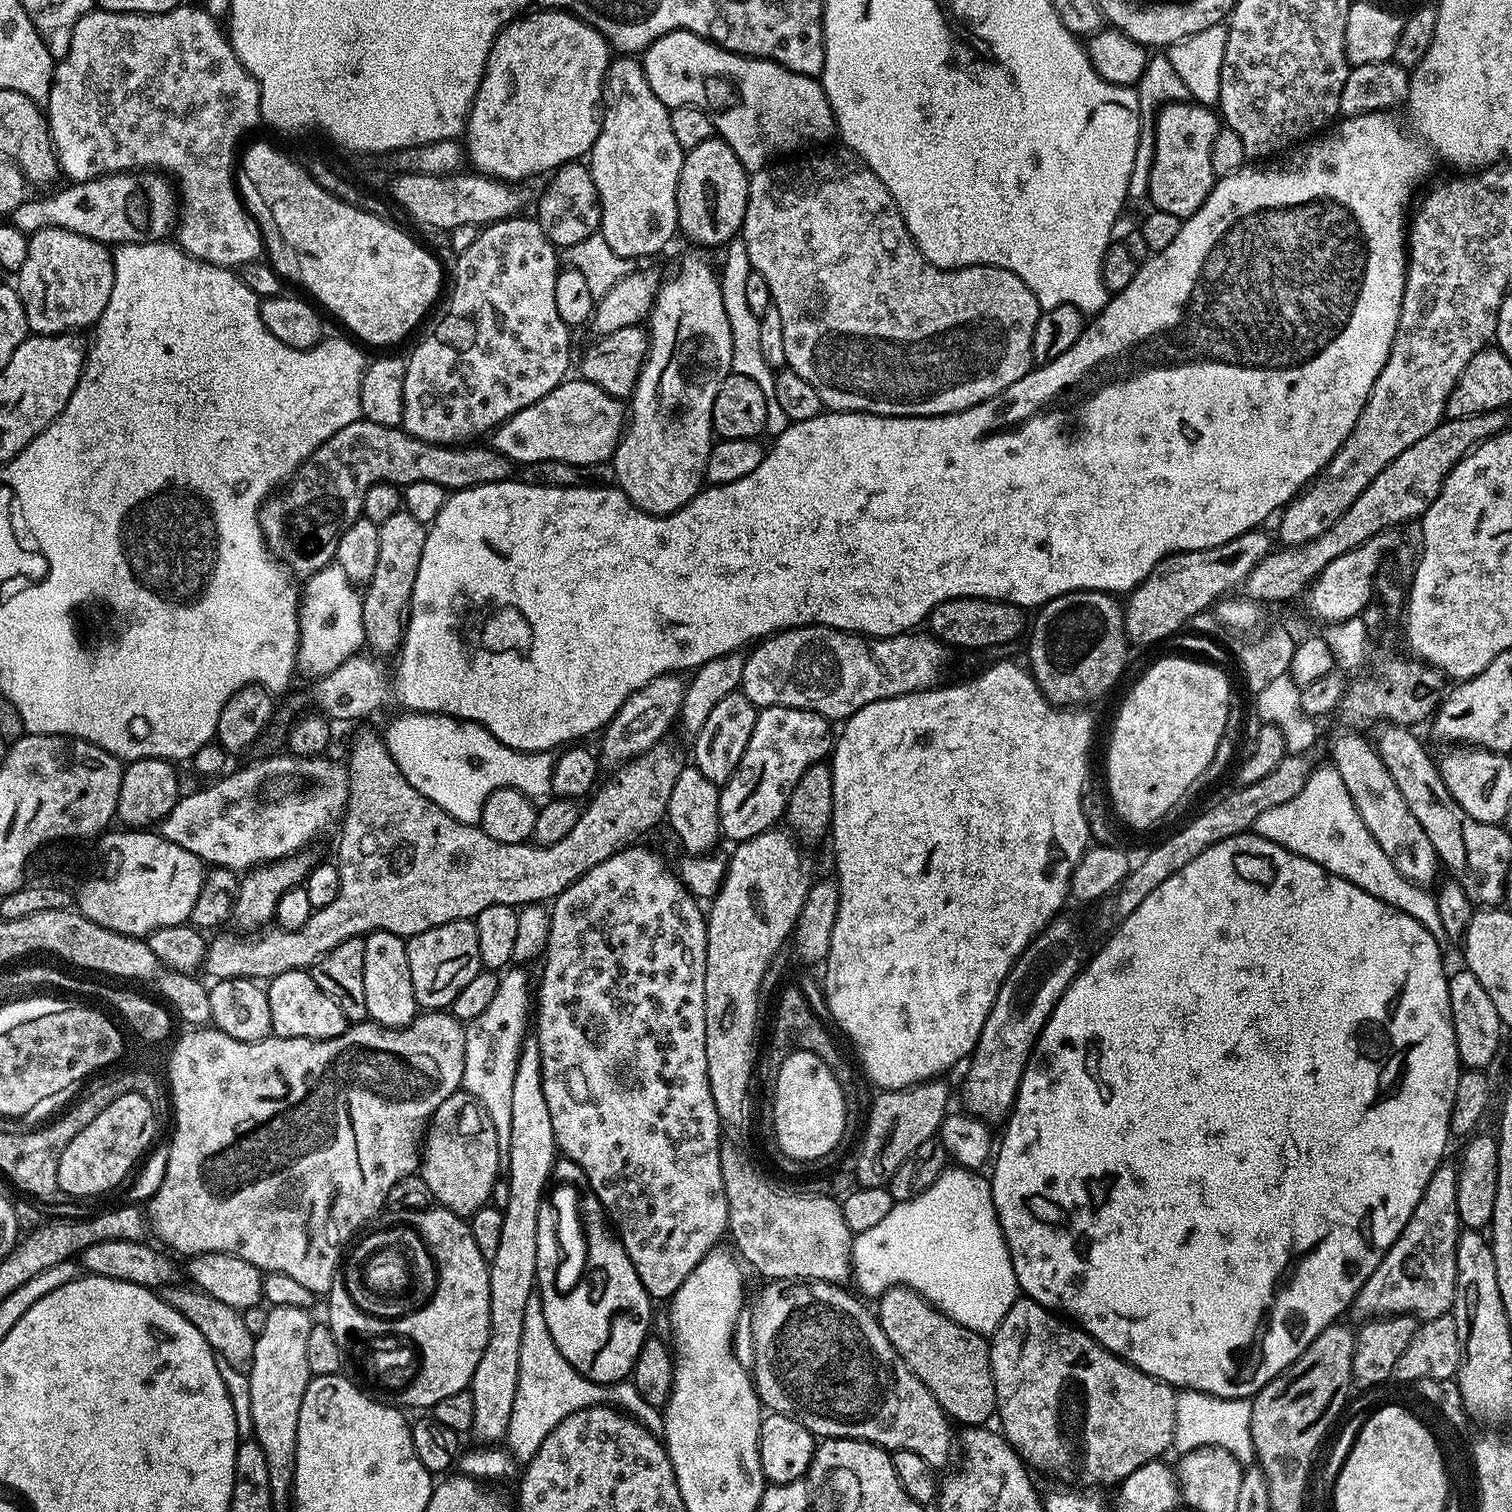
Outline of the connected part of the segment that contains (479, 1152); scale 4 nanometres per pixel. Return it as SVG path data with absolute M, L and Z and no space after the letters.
M455 1092L432 1115L422 1145L422 1163L418 1172L424 1177L433 1201L462 1217L471 1217L492 1200L496 1175L502 1172L498 1166L498 1138L484 1107L469 1092Z

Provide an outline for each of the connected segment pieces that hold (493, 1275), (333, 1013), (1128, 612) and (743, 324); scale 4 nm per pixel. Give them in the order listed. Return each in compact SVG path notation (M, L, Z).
M528 1034L520 1047L518 1070L514 1070L514 1095L510 1102L510 1166L506 1169L508 1201L502 1204L502 1234L499 1235L498 1250L488 1265L490 1334L470 1385L474 1398L474 1422L470 1432L480 1439L477 1441L488 1446L507 1437L510 1410L514 1410L522 1324L530 1319L530 1305L537 1291L538 1210L545 1203L548 1179L552 1172L554 1176L558 1164L556 1156L554 1126L550 1126L550 1109L546 1106L546 1094L542 1094L542 1054L535 1035Z
M299 968L283 972L273 976L267 981L266 991L270 1002L270 1022L272 1023L272 1035L282 1038L310 1038L311 1040L325 1040L342 1034L350 1026L346 1014L318 986L318 982L312 976L311 971Z
M1264 530L1244 532L1221 547L1183 553L1184 566L1153 573L1129 593L1124 604L1124 632L1136 647L1156 644L1189 625L1194 616L1211 609L1228 592L1243 585L1257 564L1272 551Z
M737 238L729 241L724 248L724 266L720 268L720 289L722 290L723 306L726 309L726 316L730 320L731 332L731 366L732 373L750 378L760 387L762 394L767 402L766 420L764 432L769 437L775 438L782 435L792 423L783 413L782 406L778 405L774 395L774 372L766 362L762 353L762 342L759 341L761 334L760 319L751 313L750 306L747 305L747 279L752 271L752 263L743 239Z

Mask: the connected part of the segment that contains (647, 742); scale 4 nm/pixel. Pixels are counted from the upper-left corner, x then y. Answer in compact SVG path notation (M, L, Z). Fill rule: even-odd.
M669 674L654 678L646 686L638 689L616 711L616 717L606 725L599 737L601 740L598 752L603 763L612 764L611 766L626 764L661 743L665 739L664 735L667 734L668 727L677 723L680 707L684 701L685 687L685 681L679 675ZM602 755L604 755L604 758Z

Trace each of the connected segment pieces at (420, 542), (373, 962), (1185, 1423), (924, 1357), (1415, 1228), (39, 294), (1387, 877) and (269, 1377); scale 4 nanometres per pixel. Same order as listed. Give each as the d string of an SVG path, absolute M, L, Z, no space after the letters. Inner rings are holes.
M405 510L398 511L380 525L378 534L378 566L363 589L360 624L371 651L395 653L404 643L408 609L412 603L414 578L418 578L418 562L422 562L422 546L426 546L428 528Z
M389 931L370 932L363 939L363 981L368 1015L386 1028L402 1028L418 1014L410 975L408 947L405 939Z
M1185 1389L1176 1397L1173 1449L1183 1454L1194 1448L1214 1445L1228 1450L1243 1466L1251 1465L1255 1461L1253 1439L1250 1437L1251 1413L1252 1406L1248 1400L1222 1399Z
M909 1288L886 1290L884 1295L879 1297L878 1304L880 1304L878 1319L886 1338L890 1338L894 1350L902 1358L902 1362L906 1362L908 1369L928 1387L930 1394L934 1394L944 1413L960 1426L987 1425L988 1419L991 1416L993 1419L998 1412L994 1378L990 1370L989 1341L979 1332L963 1328L961 1324L942 1314L924 1297Z
M1441 1162L1434 1170L1418 1206L1414 1206L1410 1222L1406 1222L1394 1246L1390 1246L1374 1274L1370 1274L1362 1290L1358 1290L1358 1294L1352 1299L1350 1316L1357 1320L1357 1325L1363 1326L1370 1320L1382 1320L1386 1316L1414 1316L1417 1321L1423 1322L1449 1315L1453 1311L1456 1303L1456 1247L1462 1231L1458 1188L1457 1169L1451 1168L1448 1162Z
M39 228L28 236L28 257L14 278L14 287L20 293L29 333L39 336L72 334L80 330L76 328L95 325L110 302L110 290L114 290L112 252L109 245L65 228Z
M1334 767L1325 768L1322 774L1309 777L1305 789L1290 798L1290 802L1270 806L1270 810L1258 814L1255 835L1322 866L1327 872L1346 878L1374 898L1402 910L1402 914L1410 914L1424 929L1429 930L1441 948L1447 947L1450 941L1439 919L1435 897L1425 887L1415 885L1394 870L1394 862L1386 858L1382 846L1374 842L1374 834L1366 830L1366 822L1362 822L1346 791L1342 774L1338 774Z
M256 1344L250 1382L250 1414L252 1436L265 1451L266 1465L272 1482L294 1478L296 1443L298 1442L298 1410L302 1410L302 1398L310 1373L306 1366L306 1344Z

